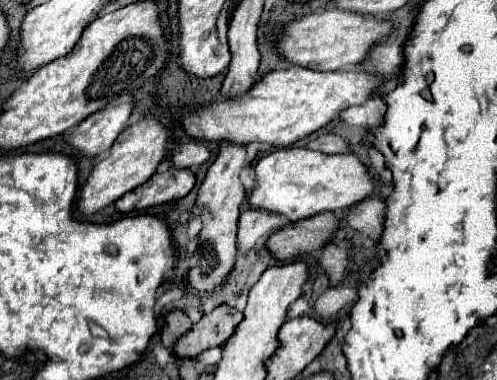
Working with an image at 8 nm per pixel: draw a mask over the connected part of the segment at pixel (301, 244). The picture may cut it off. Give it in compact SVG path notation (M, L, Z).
M324 212L310 220L298 220L274 232L268 238L266 246L278 260L304 256L318 248L324 248L326 242L330 242L336 234L340 234L340 222L342 222L340 216L334 212Z

